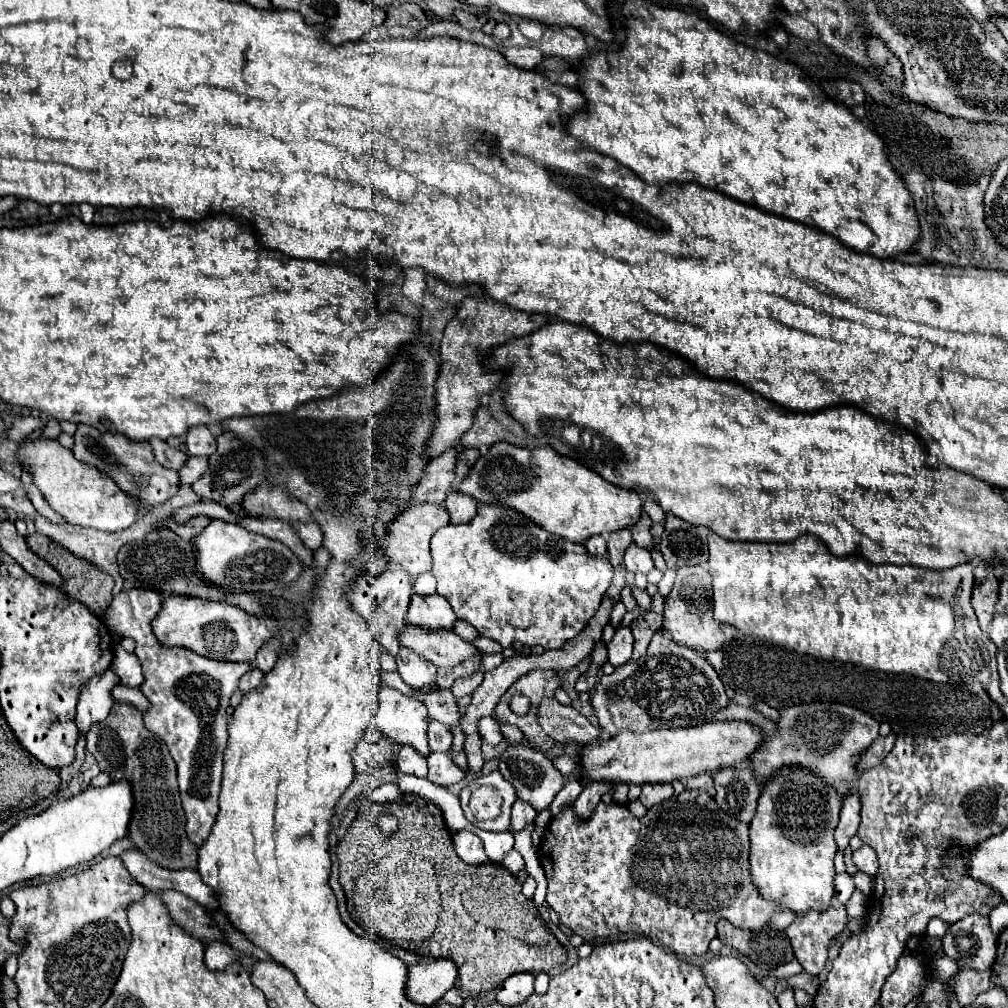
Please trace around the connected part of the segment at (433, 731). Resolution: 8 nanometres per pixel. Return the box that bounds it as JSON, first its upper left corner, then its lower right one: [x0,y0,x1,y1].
[427,720,453,752]

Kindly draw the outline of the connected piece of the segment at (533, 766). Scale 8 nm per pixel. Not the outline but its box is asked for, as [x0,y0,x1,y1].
[497,744,563,812]

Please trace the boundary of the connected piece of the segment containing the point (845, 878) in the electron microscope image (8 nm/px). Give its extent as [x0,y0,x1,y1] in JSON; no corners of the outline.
[835,872,855,904]

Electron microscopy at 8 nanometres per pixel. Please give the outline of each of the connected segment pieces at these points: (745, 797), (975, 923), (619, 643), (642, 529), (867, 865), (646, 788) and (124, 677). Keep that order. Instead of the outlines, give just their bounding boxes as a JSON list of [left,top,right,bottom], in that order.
[[713,762,761,822],[943,914,997,970],[607,626,633,666],[631,514,655,550],[853,846,877,876],[639,784,673,808],[114,644,143,686]]

